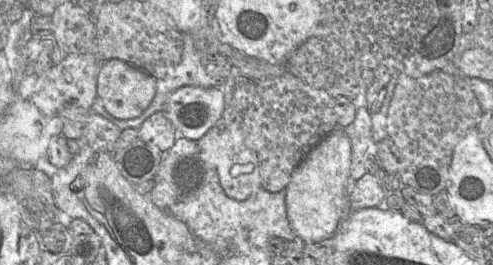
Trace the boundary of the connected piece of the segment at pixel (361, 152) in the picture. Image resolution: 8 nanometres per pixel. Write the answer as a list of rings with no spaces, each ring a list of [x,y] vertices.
[[[366,90],[352,100],[357,112],[354,121],[343,128],[351,142],[350,179],[358,180],[368,172],[368,160],[376,162],[378,146],[372,133],[372,114],[366,100]]]

